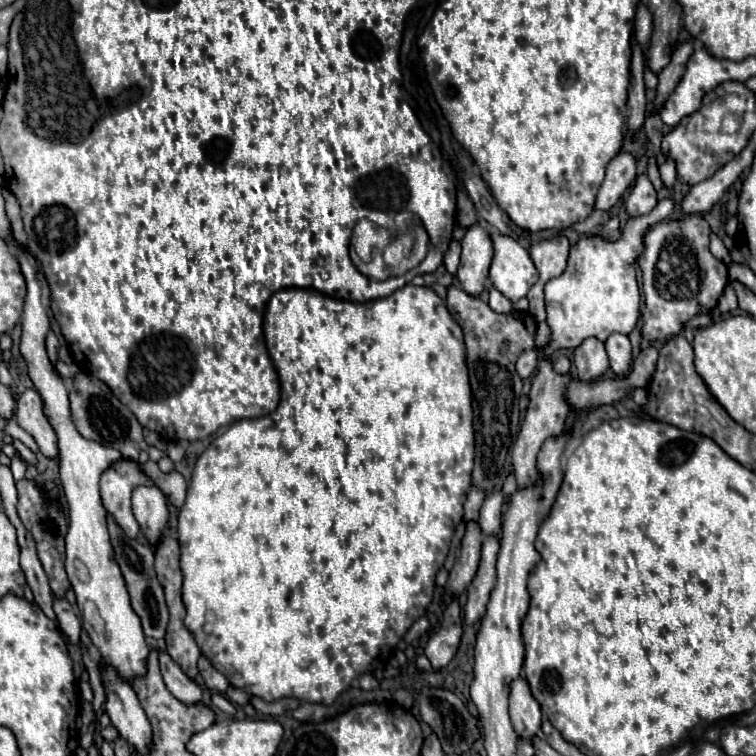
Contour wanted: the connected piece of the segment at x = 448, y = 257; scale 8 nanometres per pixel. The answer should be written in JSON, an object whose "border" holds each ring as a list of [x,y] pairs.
{"border":[[[452,240],[450,242],[450,247],[444,255],[443,263],[446,267],[446,270],[455,275],[458,267],[460,266],[460,257],[461,257],[461,245],[459,242]]]}

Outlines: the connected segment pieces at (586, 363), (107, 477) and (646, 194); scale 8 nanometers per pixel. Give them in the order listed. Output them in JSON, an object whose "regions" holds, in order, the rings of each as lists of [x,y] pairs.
{"regions":[[[[586,339],[576,351],[574,351],[574,365],[576,375],[582,381],[600,379],[610,369],[610,359],[606,355],[604,343],[598,339]]],[[[120,459],[112,467],[108,467],[100,479],[100,495],[106,511],[132,539],[140,533],[140,527],[138,521],[134,519],[130,497],[132,491],[140,485],[152,485],[152,479],[146,477],[140,465],[130,459]]],[[[638,175],[630,197],[626,201],[628,215],[644,215],[656,207],[656,189],[652,187],[648,175]]]]}

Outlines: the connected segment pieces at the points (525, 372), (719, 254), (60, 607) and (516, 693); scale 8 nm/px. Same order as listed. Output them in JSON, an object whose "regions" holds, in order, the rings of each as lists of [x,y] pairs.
{"regions":[[[[530,349],[530,351],[522,351],[522,355],[516,361],[516,371],[522,379],[530,379],[534,369],[536,369],[536,361],[538,361],[538,351]]],[[[710,235],[710,253],[716,257],[716,259],[720,259],[722,263],[726,263],[728,267],[732,265],[732,259],[730,259],[730,253],[728,253],[728,249],[726,249],[726,245],[722,243],[722,239],[718,237],[718,235]]],[[[54,599],[54,611],[58,617],[58,627],[68,635],[72,643],[76,643],[80,637],[82,625],[80,625],[80,619],[74,615],[70,603],[66,599]]],[[[518,677],[510,683],[510,717],[516,733],[530,739],[540,731],[540,703],[534,699],[526,679]]]]}

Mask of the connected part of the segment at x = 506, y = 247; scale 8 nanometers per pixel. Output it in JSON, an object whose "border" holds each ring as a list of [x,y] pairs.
{"border":[[[490,233],[490,239],[494,243],[490,281],[502,295],[516,303],[538,281],[538,271],[530,259],[530,253],[512,237]]]}

